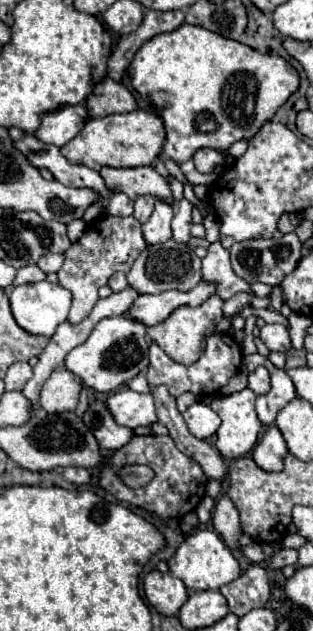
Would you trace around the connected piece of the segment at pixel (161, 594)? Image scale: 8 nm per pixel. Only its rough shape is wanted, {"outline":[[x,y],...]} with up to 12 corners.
{"outline":[[158,569],[144,595],[160,615],[176,615],[188,599],[184,583]]}

